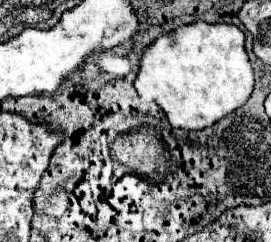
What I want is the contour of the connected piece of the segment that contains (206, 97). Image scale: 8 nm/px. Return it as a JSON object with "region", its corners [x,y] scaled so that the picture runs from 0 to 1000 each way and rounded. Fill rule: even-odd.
{"region":[[[731,87],[664,112],[627,145],[598,145],[539,202],[494,360],[531,417],[583,426],[598,442],[635,525],[760,533],[841,467],[893,442],[937,376],[937,285],[900,202],[900,136],[871,103]]]}

